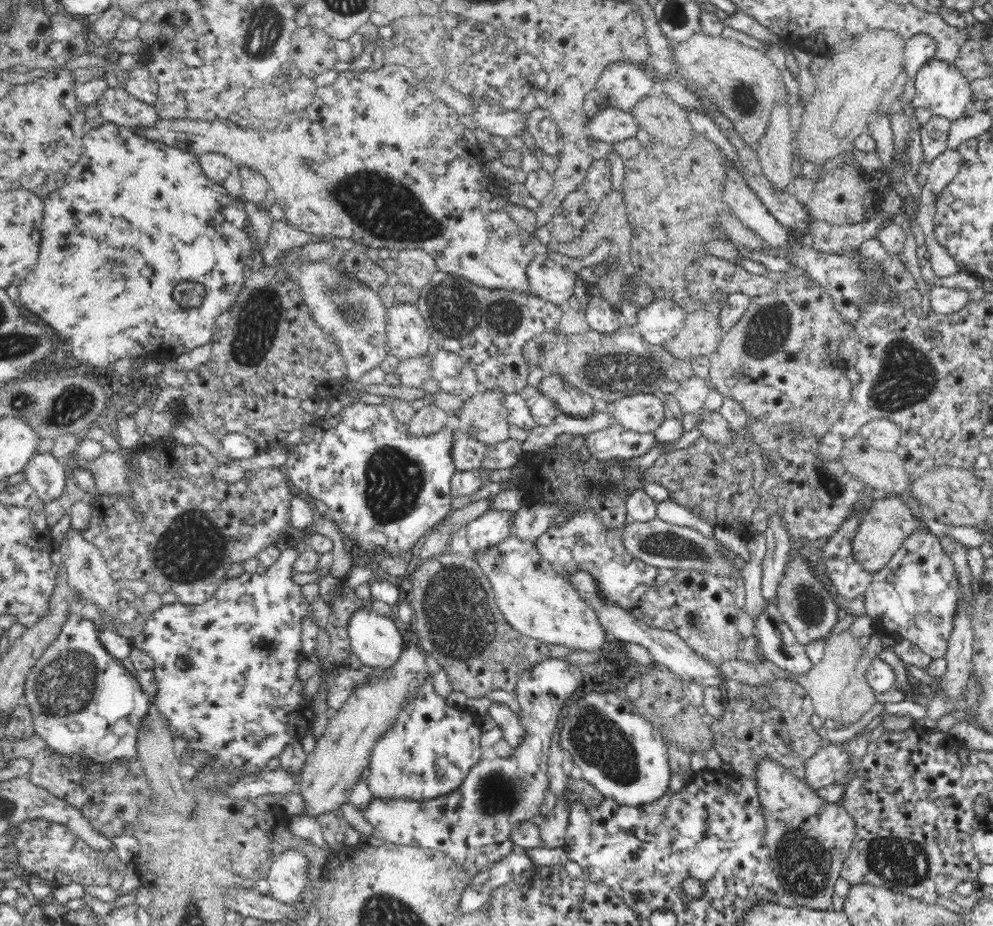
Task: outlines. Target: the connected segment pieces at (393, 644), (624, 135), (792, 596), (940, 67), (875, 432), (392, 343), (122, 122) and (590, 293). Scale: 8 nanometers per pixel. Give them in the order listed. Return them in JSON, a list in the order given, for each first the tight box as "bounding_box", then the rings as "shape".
[{"bounding_box":[347,608,404,669],"shape":[[[358,608],[349,618],[347,631],[351,652],[358,656],[364,669],[390,668],[398,660],[398,656],[400,656],[400,652],[404,648],[404,633],[395,617],[382,616],[372,611],[372,609]]]},{"bounding_box":[587,105,638,146],"shape":[[[600,105],[595,115],[587,122],[589,140],[611,146],[634,137],[638,127],[638,121],[629,111]]]},{"bounding_box":[776,548,838,645],"shape":[[[799,548],[790,553],[784,580],[779,584],[777,590],[776,604],[779,613],[796,635],[798,642],[806,645],[812,640],[828,638],[832,632],[837,630],[836,612],[838,612],[838,606],[832,600],[826,586],[812,574],[812,570],[808,568],[806,560],[802,558],[798,550]]]},{"bounding_box":[913,58,975,121],"shape":[[[934,58],[924,62],[914,78],[915,96],[913,105],[916,108],[926,108],[932,114],[949,118],[951,121],[958,120],[969,115],[975,107],[975,101],[971,90],[971,83],[957,69],[957,66],[944,60]]]},{"bounding_box":[858,419,901,451],"shape":[[[873,419],[858,431],[876,450],[894,451],[901,438],[900,428],[888,419]]]},{"bounding_box":[386,304,434,361],"shape":[[[400,304],[388,308],[386,336],[389,355],[403,361],[415,357],[427,357],[434,348],[425,314],[419,305]]]},{"bounding_box":[96,87,160,130],"shape":[[[108,87],[96,102],[99,121],[114,123],[120,127],[136,130],[142,126],[152,126],[160,117],[157,110],[120,87]]]},{"bounding_box":[584,284,622,334],"shape":[[[587,284],[586,293],[590,300],[584,311],[587,325],[602,334],[613,334],[619,330],[622,326],[620,315],[601,294],[599,286]]]}]

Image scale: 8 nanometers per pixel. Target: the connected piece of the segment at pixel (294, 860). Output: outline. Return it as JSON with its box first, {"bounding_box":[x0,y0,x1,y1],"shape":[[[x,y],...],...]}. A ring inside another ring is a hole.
{"bounding_box":[267,850,308,904],"shape":[[[286,850],[271,864],[267,881],[269,894],[282,904],[293,904],[308,882],[308,861],[304,853]]]}

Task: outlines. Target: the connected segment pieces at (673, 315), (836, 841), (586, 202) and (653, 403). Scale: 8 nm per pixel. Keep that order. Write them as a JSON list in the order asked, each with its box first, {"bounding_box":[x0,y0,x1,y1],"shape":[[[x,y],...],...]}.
[{"bounding_box":[636,299,686,345],"shape":[[[657,299],[641,308],[636,328],[646,342],[661,345],[679,334],[686,316],[674,300]]]},{"bounding_box":[755,758,856,910],"shape":[[[771,758],[758,760],[755,774],[761,812],[766,823],[765,843],[771,857],[773,873],[780,884],[793,898],[795,905],[808,909],[825,910],[832,907],[834,884],[840,878],[843,862],[852,847],[856,823],[844,806],[821,800],[806,780],[794,775],[791,770]]]},{"bounding_box":[561,160,612,232],"shape":[[[593,160],[584,182],[561,203],[562,213],[577,232],[594,216],[601,200],[612,189],[608,166],[608,160]]]},{"bounding_box":[607,393,667,435],"shape":[[[652,393],[626,395],[607,404],[607,413],[618,425],[634,430],[637,435],[654,433],[667,417],[667,409]]]}]

